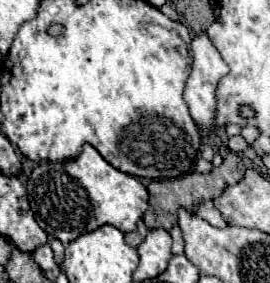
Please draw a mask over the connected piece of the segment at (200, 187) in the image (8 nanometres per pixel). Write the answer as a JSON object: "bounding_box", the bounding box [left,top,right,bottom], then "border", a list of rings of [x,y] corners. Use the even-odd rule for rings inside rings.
{"bounding_box":[143,154,245,230],"border":[[[229,154],[223,164],[219,168],[213,168],[213,172],[209,174],[199,174],[199,172],[193,172],[193,174],[185,174],[185,176],[179,176],[179,178],[173,178],[173,180],[153,180],[147,190],[149,190],[149,210],[147,214],[143,216],[143,222],[147,224],[149,230],[153,228],[163,228],[163,230],[171,230],[175,224],[177,224],[177,210],[179,208],[187,208],[187,212],[195,212],[197,206],[205,200],[213,200],[217,196],[221,196],[221,192],[227,188],[227,186],[233,186],[237,184],[237,176],[239,180],[245,176],[245,164],[241,160],[239,154]]]}

